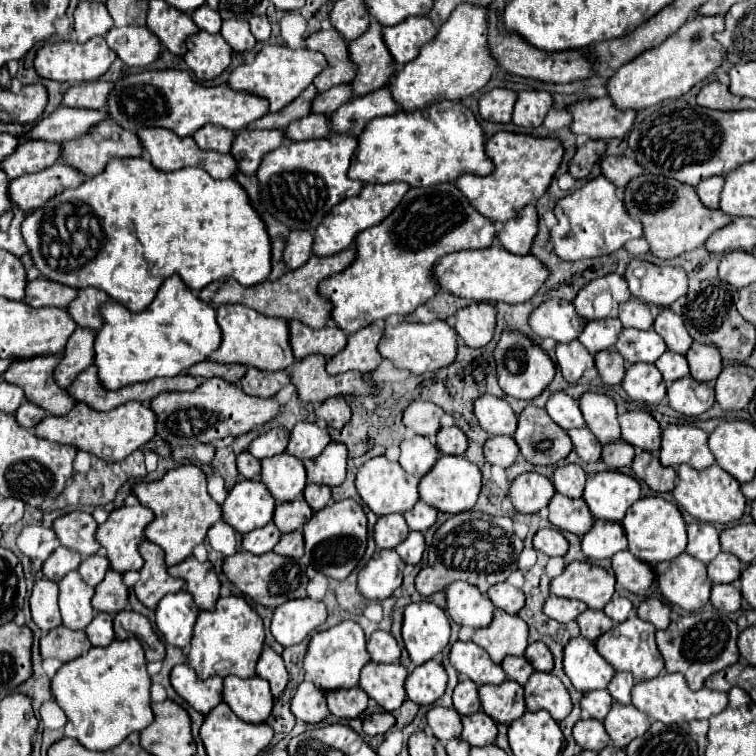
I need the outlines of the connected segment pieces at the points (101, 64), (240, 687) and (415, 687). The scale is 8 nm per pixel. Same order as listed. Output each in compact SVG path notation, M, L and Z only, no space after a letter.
M92 37L86 43L46 43L38 49L34 59L34 69L40 77L52 79L52 81L66 81L66 83L88 83L102 77L108 67L114 63L116 53L106 45L104 37Z
M234 675L226 677L224 701L246 723L264 723L270 717L274 705L270 687L260 677L250 679L240 679Z
M430 659L422 665L418 665L406 679L404 689L410 701L416 705L432 705L428 701L436 701L442 697L448 683L448 675L440 661Z

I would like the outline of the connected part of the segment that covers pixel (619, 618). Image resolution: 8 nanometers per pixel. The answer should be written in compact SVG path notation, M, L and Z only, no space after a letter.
M612 597L608 601L608 605L604 607L604 613L614 621L614 623L622 623L628 619L632 609L632 603L626 597Z

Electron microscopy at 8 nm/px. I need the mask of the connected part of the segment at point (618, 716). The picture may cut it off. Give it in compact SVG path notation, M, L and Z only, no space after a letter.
M614 703L604 719L604 727L612 739L612 745L624 749L630 741L642 737L650 729L650 719L634 705Z

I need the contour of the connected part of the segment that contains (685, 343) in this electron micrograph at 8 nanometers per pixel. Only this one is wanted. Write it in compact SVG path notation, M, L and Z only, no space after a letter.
M670 309L660 311L660 315L654 321L654 331L664 339L666 347L674 353L686 355L686 351L692 345L692 339L690 339L690 335L682 323L682 317Z

